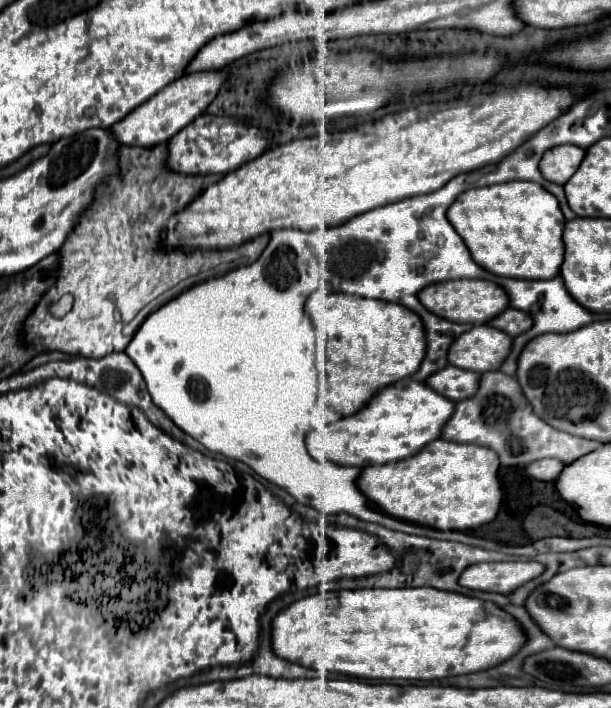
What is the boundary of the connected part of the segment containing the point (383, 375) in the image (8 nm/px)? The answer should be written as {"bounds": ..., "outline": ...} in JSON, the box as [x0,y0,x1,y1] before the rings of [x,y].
{"bounds":[304,289,426,415],"outline":[[[318,289],[306,299],[304,309],[316,331],[326,337],[322,365],[328,377],[326,403],[340,415],[354,415],[382,387],[416,373],[424,359],[426,335],[422,319],[398,303]]]}

